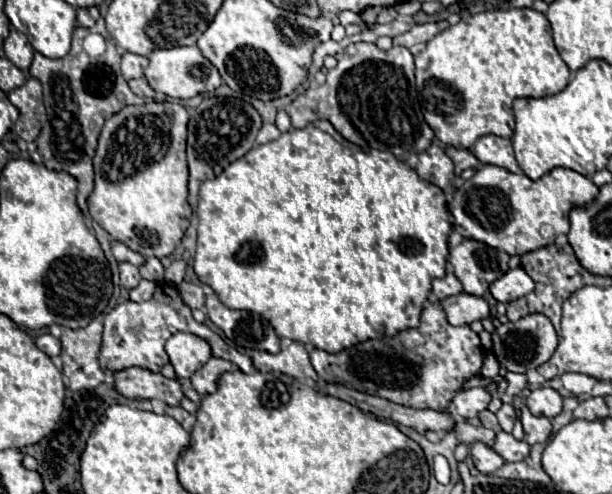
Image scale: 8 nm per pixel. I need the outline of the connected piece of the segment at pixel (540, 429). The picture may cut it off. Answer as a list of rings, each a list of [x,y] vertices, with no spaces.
[[[516,396],[512,405],[521,411],[520,422],[524,426],[524,442],[526,444],[536,444],[536,442],[546,442],[552,434],[552,424],[544,416],[532,416],[528,412],[524,399]]]

